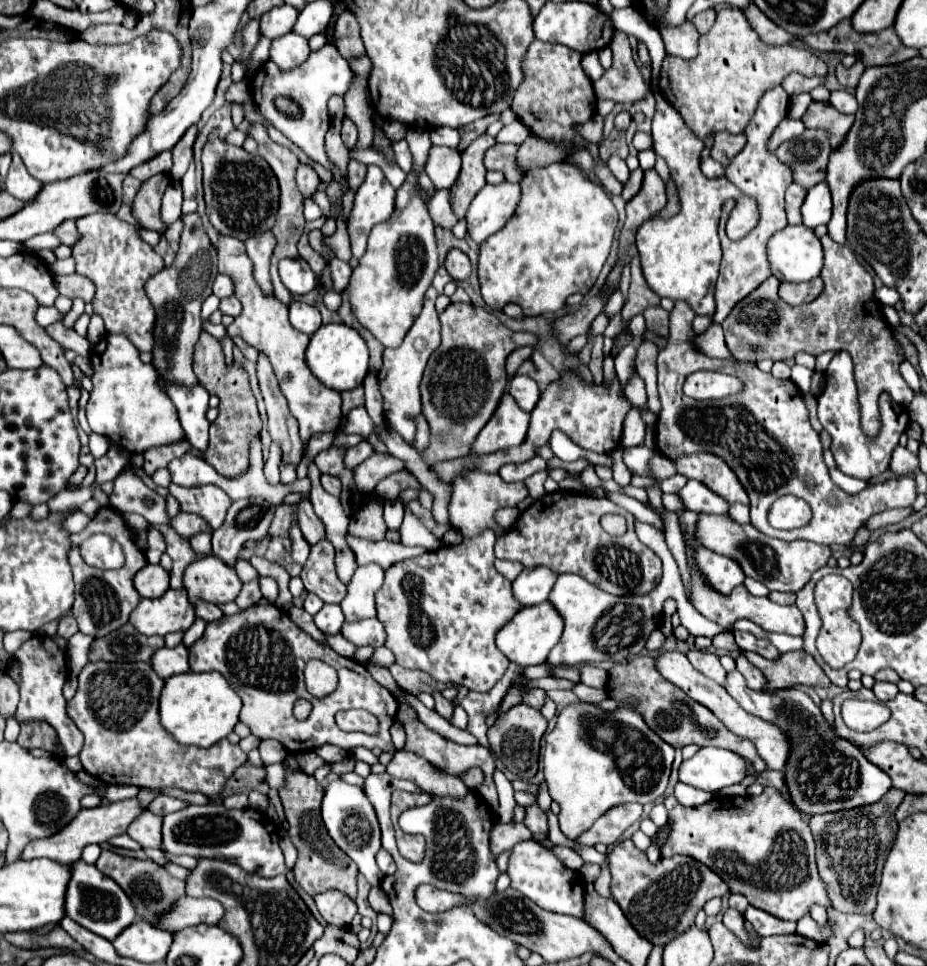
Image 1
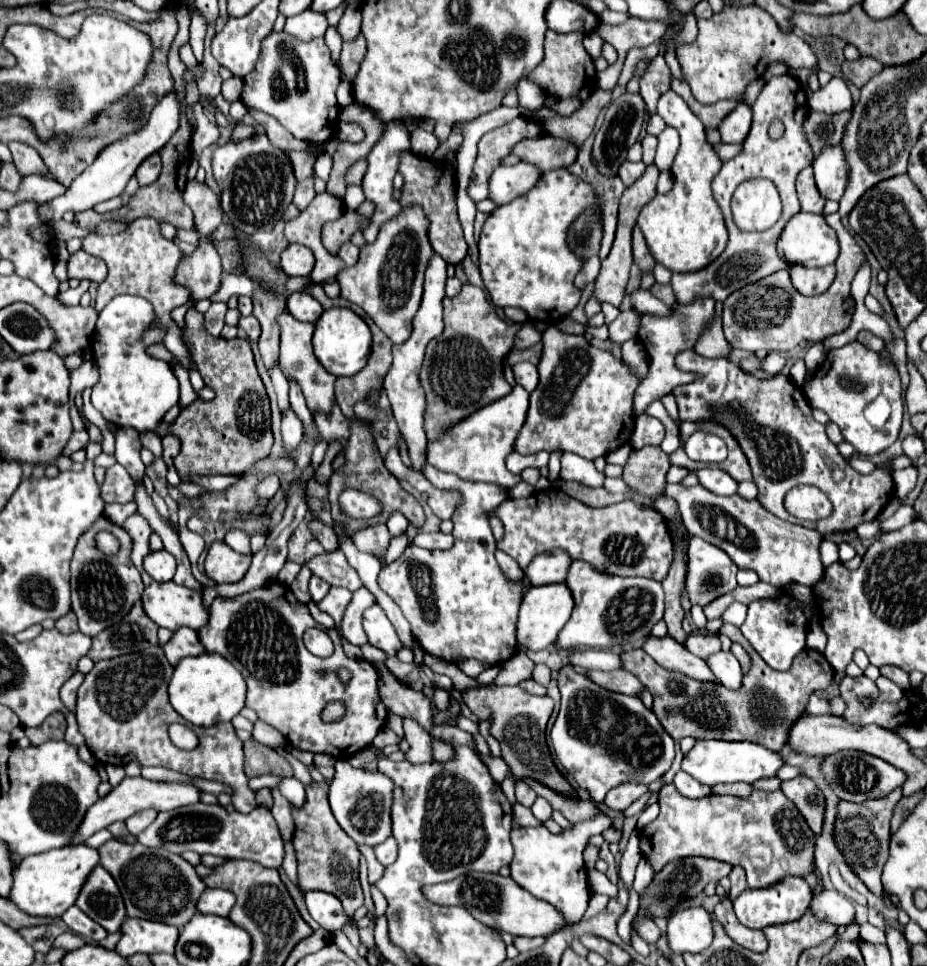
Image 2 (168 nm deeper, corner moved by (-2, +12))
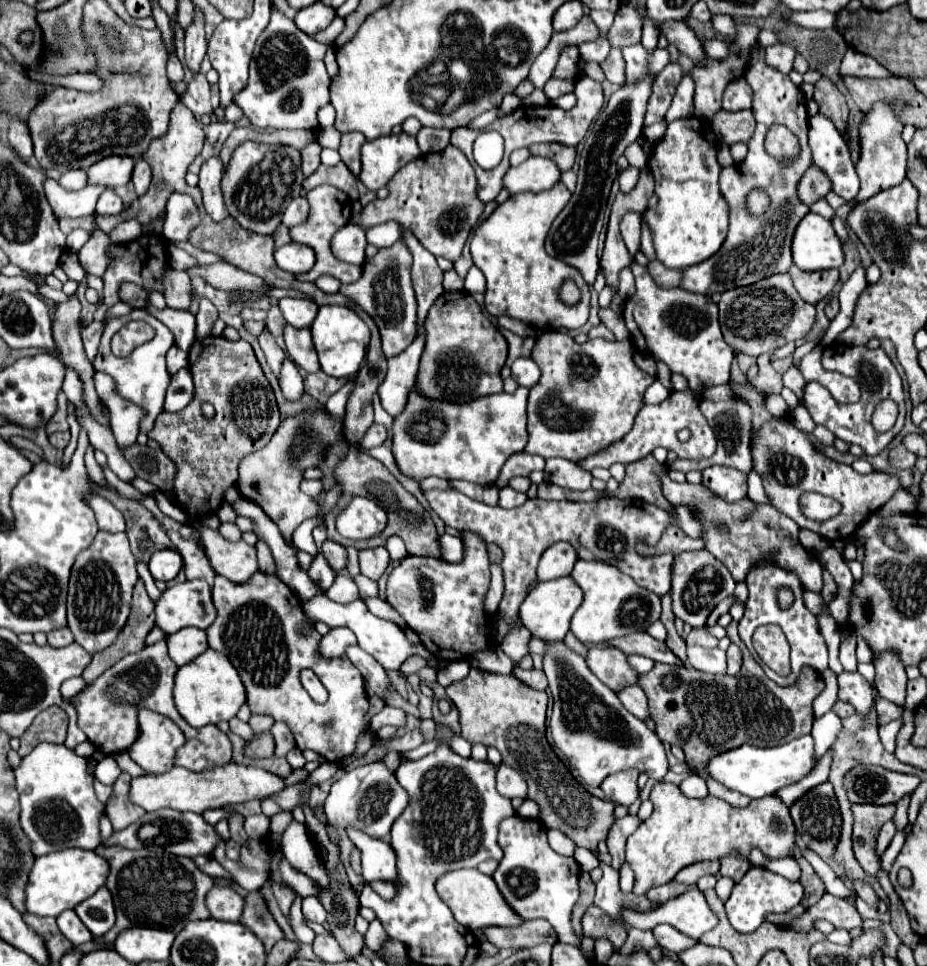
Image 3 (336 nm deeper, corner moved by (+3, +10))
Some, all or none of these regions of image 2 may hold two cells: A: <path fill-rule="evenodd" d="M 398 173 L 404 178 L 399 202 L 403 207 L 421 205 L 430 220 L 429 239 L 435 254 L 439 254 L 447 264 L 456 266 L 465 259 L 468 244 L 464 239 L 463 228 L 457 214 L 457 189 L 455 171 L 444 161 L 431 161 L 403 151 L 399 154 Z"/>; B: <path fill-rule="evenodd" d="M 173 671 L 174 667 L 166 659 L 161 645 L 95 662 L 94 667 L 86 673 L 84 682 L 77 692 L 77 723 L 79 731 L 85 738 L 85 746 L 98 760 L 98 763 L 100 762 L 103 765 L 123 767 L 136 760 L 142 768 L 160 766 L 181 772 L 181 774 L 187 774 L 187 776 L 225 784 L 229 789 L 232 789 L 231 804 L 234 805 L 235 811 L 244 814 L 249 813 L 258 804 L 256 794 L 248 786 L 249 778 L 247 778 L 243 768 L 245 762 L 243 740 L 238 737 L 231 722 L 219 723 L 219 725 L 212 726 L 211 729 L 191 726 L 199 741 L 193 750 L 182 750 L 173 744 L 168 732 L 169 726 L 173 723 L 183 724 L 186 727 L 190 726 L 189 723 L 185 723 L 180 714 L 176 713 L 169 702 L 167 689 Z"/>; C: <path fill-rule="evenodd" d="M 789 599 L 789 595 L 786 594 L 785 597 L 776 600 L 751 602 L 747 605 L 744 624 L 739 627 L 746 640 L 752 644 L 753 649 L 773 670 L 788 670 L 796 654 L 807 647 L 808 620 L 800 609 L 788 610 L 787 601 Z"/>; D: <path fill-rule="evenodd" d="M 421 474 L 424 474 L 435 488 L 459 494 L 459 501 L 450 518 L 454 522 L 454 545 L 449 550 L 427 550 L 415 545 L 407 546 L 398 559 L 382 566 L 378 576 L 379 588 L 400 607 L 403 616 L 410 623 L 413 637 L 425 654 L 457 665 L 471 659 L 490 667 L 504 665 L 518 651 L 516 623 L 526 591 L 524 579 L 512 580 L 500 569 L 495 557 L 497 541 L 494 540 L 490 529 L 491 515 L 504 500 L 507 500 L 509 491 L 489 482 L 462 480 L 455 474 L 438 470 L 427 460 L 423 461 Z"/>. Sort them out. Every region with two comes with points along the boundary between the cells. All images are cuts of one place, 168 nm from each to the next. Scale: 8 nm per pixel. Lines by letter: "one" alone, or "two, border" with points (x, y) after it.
A: one
B: one
C: one
D: one

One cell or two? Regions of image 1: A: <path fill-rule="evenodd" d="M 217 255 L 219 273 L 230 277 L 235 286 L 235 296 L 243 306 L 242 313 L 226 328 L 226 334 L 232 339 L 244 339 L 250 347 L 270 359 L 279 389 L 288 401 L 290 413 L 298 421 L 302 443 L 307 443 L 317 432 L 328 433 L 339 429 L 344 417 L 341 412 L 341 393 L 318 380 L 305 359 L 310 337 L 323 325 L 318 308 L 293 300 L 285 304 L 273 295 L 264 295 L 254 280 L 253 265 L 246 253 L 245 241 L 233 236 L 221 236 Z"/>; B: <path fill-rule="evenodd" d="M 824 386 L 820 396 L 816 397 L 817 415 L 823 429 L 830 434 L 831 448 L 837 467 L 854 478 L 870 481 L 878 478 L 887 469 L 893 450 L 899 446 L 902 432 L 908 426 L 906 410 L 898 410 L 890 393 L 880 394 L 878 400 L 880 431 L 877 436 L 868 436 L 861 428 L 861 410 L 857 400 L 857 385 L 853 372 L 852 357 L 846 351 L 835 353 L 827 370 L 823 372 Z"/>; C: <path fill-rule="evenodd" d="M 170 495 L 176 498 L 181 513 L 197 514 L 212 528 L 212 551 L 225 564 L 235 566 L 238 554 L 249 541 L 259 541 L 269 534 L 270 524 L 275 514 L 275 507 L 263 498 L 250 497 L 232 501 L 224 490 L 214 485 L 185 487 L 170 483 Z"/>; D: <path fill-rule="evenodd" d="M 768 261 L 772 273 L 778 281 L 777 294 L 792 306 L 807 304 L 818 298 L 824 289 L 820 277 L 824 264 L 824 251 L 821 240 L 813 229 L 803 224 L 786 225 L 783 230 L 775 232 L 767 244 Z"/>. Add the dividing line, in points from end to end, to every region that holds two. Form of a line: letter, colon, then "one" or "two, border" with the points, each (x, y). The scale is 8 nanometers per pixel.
A: two, border (288, 304), (289, 323), (309, 337)
B: one
C: two, border (233, 501), (226, 510), (223, 522), (213, 531)
D: two, border (819, 277), (816, 276), (802, 282), (778, 282)

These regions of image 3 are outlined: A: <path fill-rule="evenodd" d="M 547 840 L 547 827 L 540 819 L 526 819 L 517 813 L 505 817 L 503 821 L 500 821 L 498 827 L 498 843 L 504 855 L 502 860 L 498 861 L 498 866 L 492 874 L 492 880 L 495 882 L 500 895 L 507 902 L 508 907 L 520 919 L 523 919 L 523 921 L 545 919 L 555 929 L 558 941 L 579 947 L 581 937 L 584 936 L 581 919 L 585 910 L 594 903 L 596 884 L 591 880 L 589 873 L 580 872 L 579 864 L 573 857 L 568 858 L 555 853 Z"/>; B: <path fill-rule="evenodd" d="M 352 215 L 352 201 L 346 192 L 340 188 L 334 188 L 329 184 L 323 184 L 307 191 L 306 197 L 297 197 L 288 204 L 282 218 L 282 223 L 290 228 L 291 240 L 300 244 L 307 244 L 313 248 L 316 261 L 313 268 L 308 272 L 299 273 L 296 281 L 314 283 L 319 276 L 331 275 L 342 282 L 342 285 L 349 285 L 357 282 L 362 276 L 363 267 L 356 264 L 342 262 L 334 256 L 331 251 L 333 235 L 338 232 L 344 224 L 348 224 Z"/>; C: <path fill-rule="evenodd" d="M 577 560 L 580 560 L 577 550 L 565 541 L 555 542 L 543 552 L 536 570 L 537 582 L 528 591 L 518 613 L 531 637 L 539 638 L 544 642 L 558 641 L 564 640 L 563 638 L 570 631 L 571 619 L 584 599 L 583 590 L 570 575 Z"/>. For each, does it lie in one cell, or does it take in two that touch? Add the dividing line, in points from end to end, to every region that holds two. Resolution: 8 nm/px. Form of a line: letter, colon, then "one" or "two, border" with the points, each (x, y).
A: two, border (580, 872), (577, 882), (579, 895), (571, 912), (571, 925), (574, 933), (580, 939)
B: two, border (306, 197), (305, 199), (309, 206), (308, 218), (303, 223), (290, 228)
C: two, border (570, 575), (553, 579), (537, 581)

